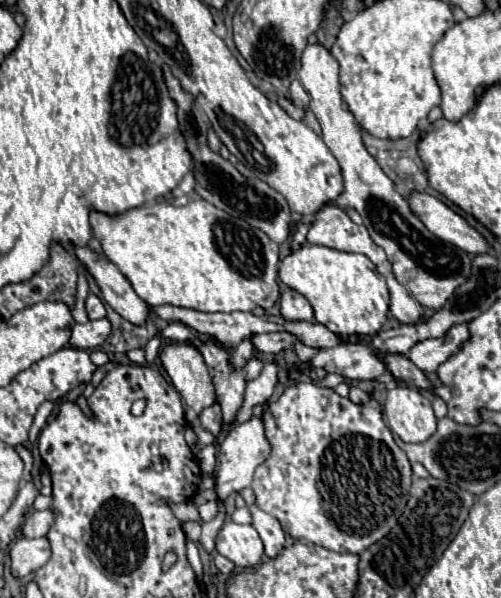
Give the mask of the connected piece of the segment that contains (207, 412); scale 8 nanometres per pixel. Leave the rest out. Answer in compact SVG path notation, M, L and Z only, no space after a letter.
M213 404L209 408L205 408L201 414L199 414L199 422L201 426L211 432L215 438L221 434L223 430L223 422L221 422L221 406L219 404Z

